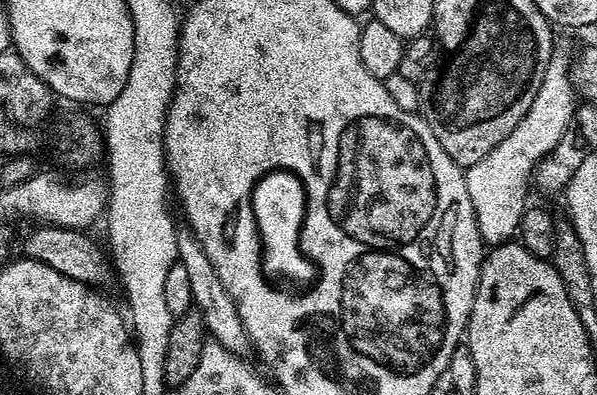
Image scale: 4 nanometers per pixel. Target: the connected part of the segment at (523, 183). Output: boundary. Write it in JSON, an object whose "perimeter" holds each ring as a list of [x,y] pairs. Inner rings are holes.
{"perimeter":[[[561,49],[554,50],[543,73],[541,88],[535,93],[535,101],[531,101],[531,109],[523,121],[519,121],[513,132],[503,137],[503,141],[499,141],[499,145],[495,145],[495,149],[483,157],[483,161],[475,161],[475,165],[464,168],[467,197],[471,197],[471,209],[475,213],[482,244],[510,242],[511,236],[521,224],[527,206],[525,194],[529,187],[531,191],[531,176],[538,163],[555,149],[559,137],[563,137],[572,123],[573,113],[578,106],[579,99],[573,89],[570,56],[565,56]]]}

